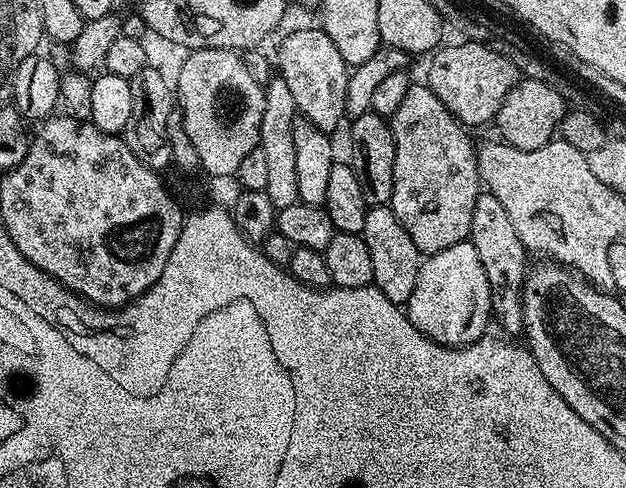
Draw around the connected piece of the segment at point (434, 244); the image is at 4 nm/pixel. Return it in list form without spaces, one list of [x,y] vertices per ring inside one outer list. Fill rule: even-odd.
[[[426,85],[409,86],[406,97],[402,101],[402,105],[398,105],[398,109],[390,117],[392,125],[392,136],[394,137],[394,145],[396,152],[394,153],[394,189],[392,190],[392,202],[390,204],[392,212],[398,217],[398,221],[402,221],[402,225],[406,229],[406,233],[410,233],[410,241],[414,241],[414,245],[425,256],[438,253],[442,249],[450,249],[450,245],[458,245],[465,242],[472,234],[472,218],[474,217],[474,209],[478,197],[482,194],[482,184],[480,181],[480,170],[476,164],[477,148],[472,147],[472,139],[463,123],[460,123],[446,109],[446,105],[442,105],[442,101],[438,101],[438,97]]]

